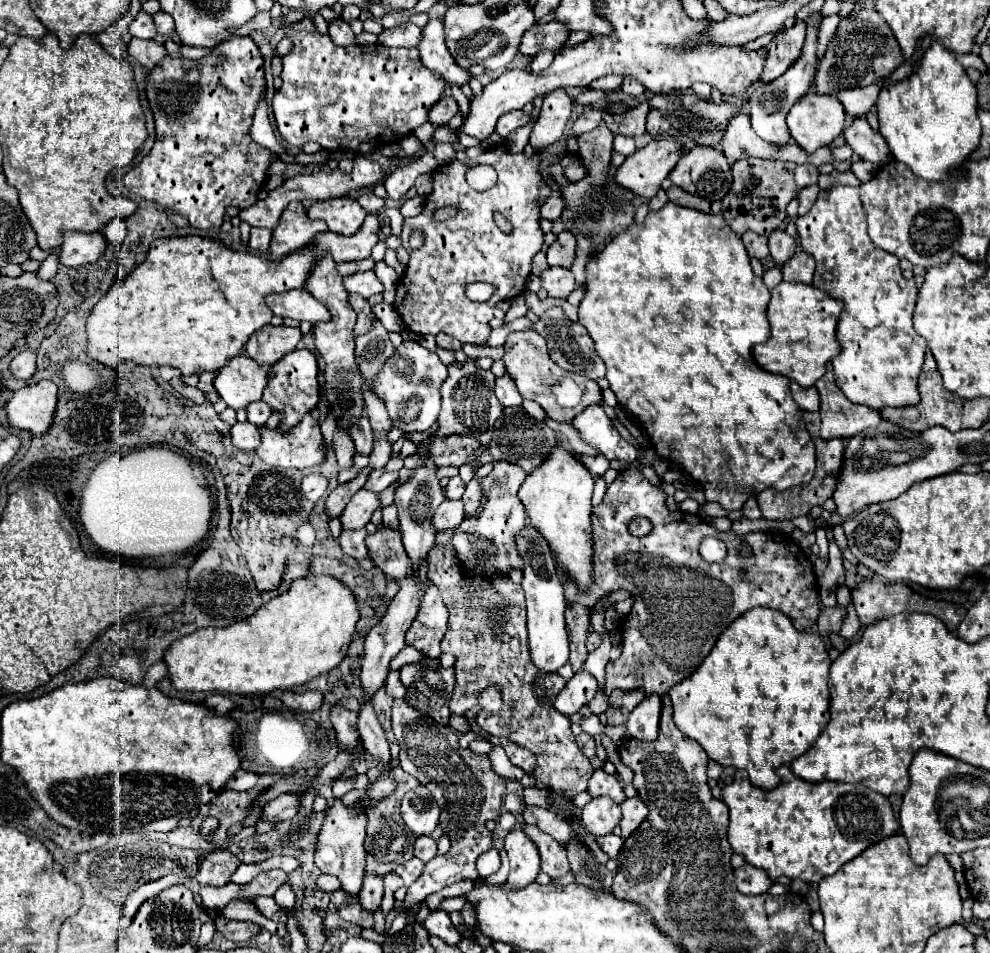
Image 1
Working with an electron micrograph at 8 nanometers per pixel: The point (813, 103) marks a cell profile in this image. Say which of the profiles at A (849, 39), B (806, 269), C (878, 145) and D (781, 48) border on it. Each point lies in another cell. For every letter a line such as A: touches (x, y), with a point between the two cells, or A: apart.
A: touches (825, 94)
B: apart
C: touches (844, 128)
D: apart

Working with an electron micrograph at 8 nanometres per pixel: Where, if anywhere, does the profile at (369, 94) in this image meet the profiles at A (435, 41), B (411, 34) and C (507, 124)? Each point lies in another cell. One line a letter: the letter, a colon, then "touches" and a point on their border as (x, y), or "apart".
A: touches (430, 67)
B: touches (394, 47)
C: apart

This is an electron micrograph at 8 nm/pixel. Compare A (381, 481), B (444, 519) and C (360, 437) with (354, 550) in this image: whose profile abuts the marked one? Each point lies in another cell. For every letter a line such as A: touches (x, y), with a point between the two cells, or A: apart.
A: apart
B: apart
C: apart

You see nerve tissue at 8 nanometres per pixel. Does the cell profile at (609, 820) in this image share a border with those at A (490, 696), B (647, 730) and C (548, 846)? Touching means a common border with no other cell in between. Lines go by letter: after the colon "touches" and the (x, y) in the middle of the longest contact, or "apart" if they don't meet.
A: apart
B: apart
C: apart

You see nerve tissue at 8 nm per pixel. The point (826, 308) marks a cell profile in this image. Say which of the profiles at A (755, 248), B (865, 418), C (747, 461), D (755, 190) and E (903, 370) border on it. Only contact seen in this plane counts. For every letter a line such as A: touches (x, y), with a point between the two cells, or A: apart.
A: apart
B: touches (823, 374)
C: touches (765, 341)
D: apart
E: touches (838, 317)

